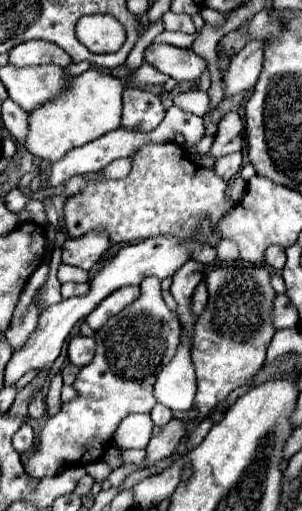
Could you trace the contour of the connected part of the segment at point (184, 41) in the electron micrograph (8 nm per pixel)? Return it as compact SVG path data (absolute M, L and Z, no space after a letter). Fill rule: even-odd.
M164 30L160 36L154 38L154 42L166 42L166 44L174 44L174 46L180 46L180 48L190 48L194 38L196 38L196 34L188 36L188 34L182 34L182 32L168 32L168 30Z

